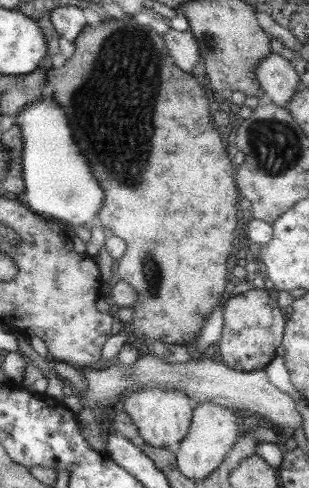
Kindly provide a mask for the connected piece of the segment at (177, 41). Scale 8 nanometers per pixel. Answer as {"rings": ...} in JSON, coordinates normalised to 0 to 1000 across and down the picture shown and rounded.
{"rings":[[[550,57],[537,70],[528,70],[528,78],[540,82],[553,119],[566,119],[566,129],[576,129],[605,150],[625,150],[650,111],[621,64],[576,64]]]}

